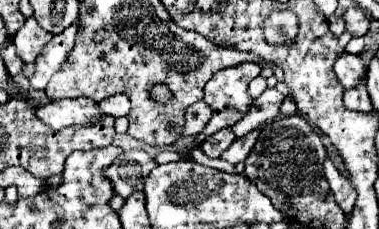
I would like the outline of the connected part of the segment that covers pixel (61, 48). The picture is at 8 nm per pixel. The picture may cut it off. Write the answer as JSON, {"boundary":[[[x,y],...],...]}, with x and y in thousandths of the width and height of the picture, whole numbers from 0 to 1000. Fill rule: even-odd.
{"boundary":[[[203,105],[182,114],[182,131],[172,131],[172,148],[156,148],[150,166],[129,175],[129,192],[119,201],[119,218],[108,227],[108,245],[92,271],[92,323],[77,349],[82,384],[119,393],[129,341],[161,297],[161,279],[172,271],[182,218],[193,218],[198,140],[203,140]]]}

